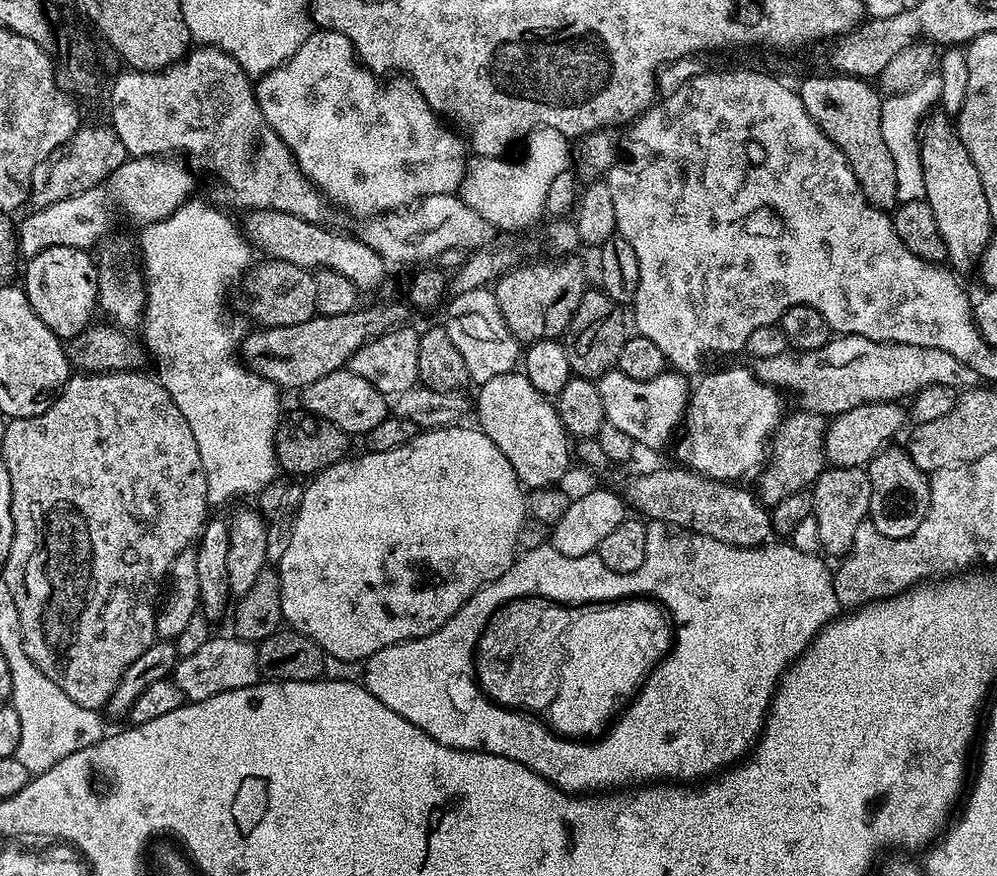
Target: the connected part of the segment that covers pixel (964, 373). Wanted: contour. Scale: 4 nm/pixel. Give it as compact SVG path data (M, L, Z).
M833 335L818 350L809 352L797 351L793 358L791 351L784 351L772 358L762 358L755 361L754 371L763 384L772 388L793 392L800 399L799 407L806 412L818 412L825 418L831 418L850 410L854 406L863 404L877 404L883 400L900 402L907 398L915 397L926 386L946 386L953 390L967 390L977 387L981 383L978 375L966 362L954 358L954 354L946 354L946 350L934 350L930 346L906 346L905 344L887 344L874 342L870 338L861 336Z

